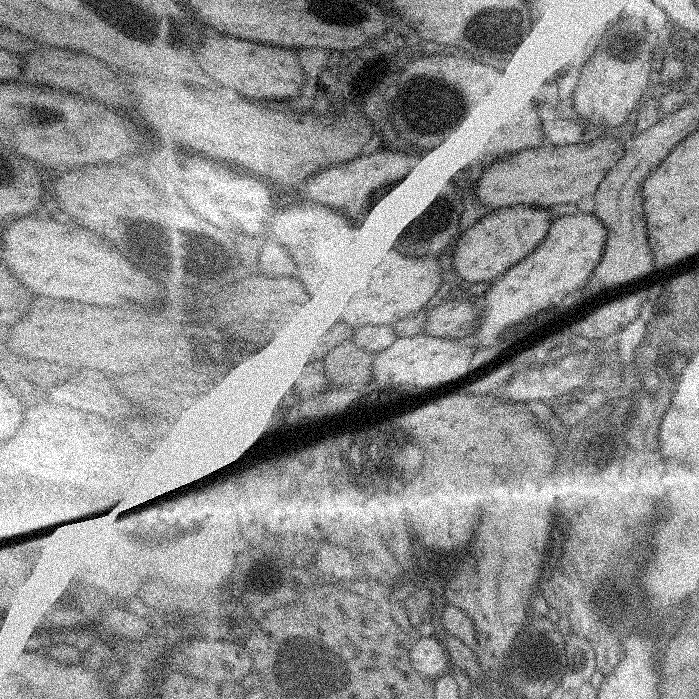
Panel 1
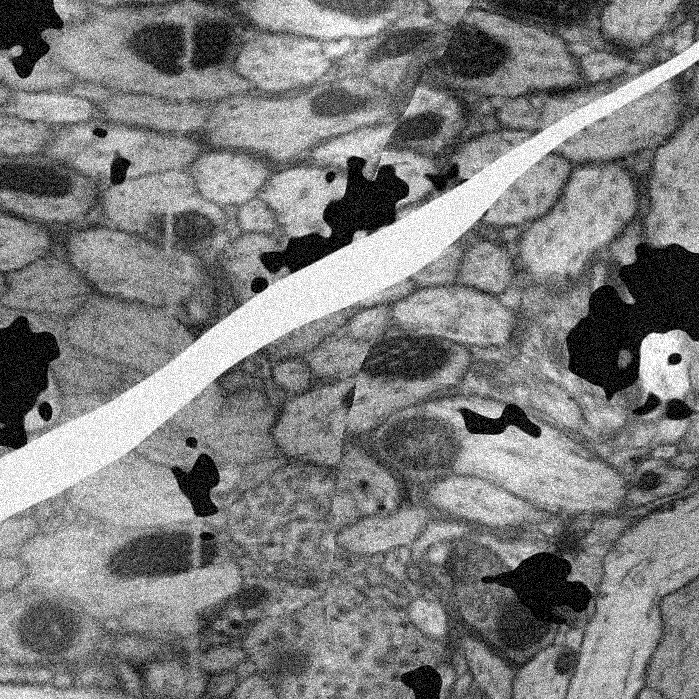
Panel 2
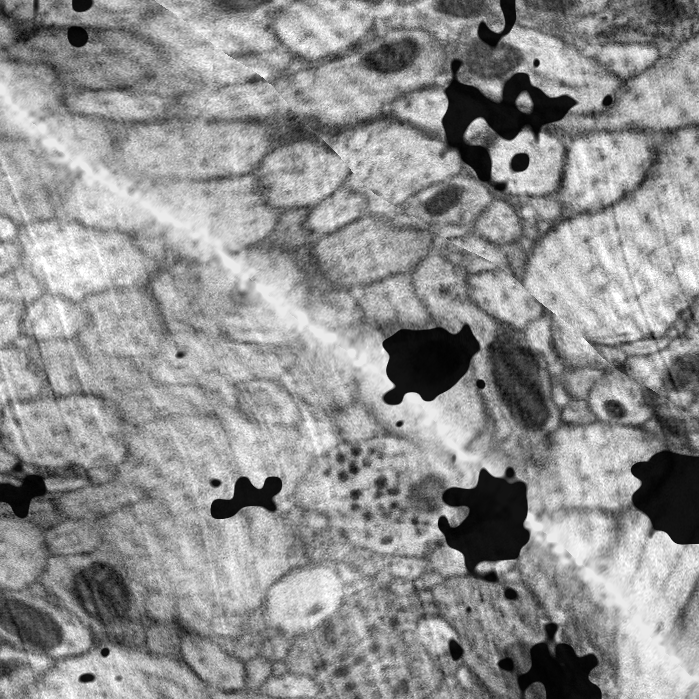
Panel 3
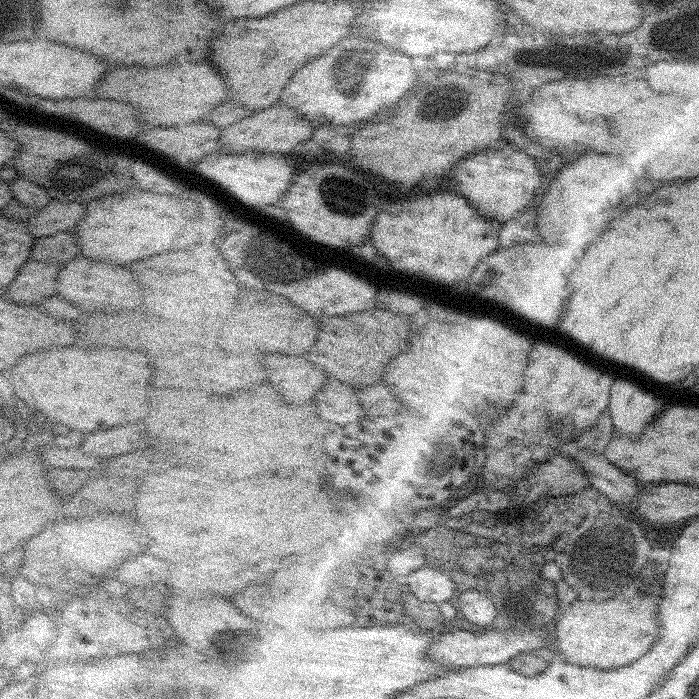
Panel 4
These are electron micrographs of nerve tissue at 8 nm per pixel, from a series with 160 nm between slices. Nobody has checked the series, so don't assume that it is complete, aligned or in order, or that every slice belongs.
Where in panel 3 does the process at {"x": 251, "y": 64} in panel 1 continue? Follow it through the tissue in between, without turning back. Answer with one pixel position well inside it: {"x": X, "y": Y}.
{"x": 321, "y": 26}

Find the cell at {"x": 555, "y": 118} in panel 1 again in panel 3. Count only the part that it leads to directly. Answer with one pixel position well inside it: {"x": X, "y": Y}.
{"x": 628, "y": 61}

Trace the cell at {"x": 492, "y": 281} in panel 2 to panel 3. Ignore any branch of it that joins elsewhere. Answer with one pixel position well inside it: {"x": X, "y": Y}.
{"x": 503, "y": 223}

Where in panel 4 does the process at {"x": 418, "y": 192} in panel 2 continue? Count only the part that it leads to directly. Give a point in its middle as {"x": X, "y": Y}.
{"x": 436, "y": 244}

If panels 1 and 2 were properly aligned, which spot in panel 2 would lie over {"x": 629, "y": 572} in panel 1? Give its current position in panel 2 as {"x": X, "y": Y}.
{"x": 622, "y": 564}

